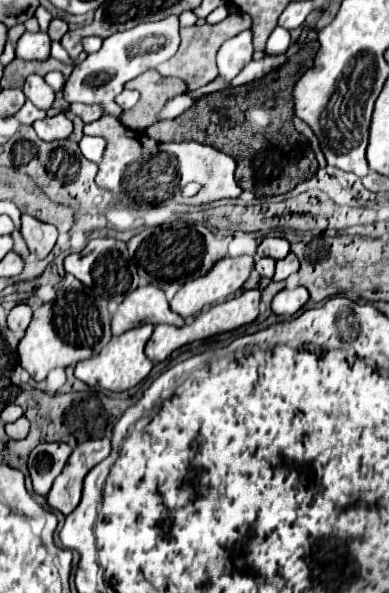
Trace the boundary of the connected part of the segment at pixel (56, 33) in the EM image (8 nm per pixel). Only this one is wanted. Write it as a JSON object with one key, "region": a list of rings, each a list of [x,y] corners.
{"region":[[[54,18],[49,24],[48,35],[52,41],[60,41],[68,30],[68,24],[64,20]]]}

